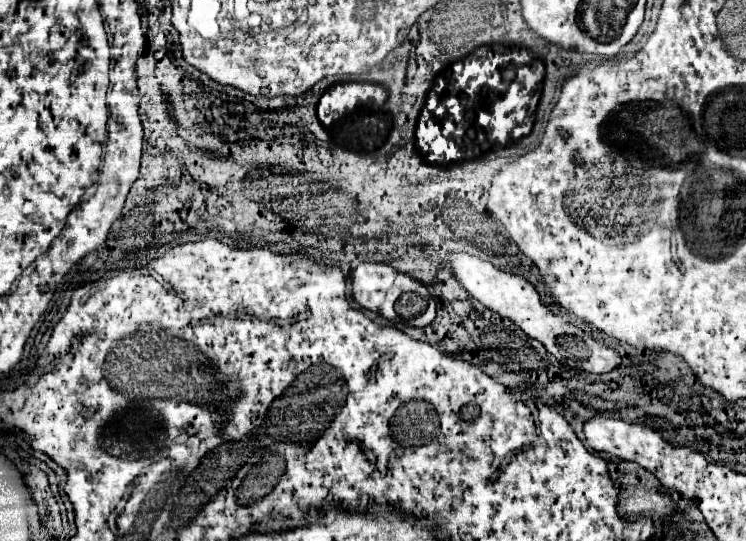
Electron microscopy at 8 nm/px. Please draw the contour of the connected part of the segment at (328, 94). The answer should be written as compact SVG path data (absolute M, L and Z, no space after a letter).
M338 83L329 88L320 99L317 106L317 116L320 122L328 127L342 117L354 112L359 105L367 102L381 108L388 94L380 85L371 83Z

